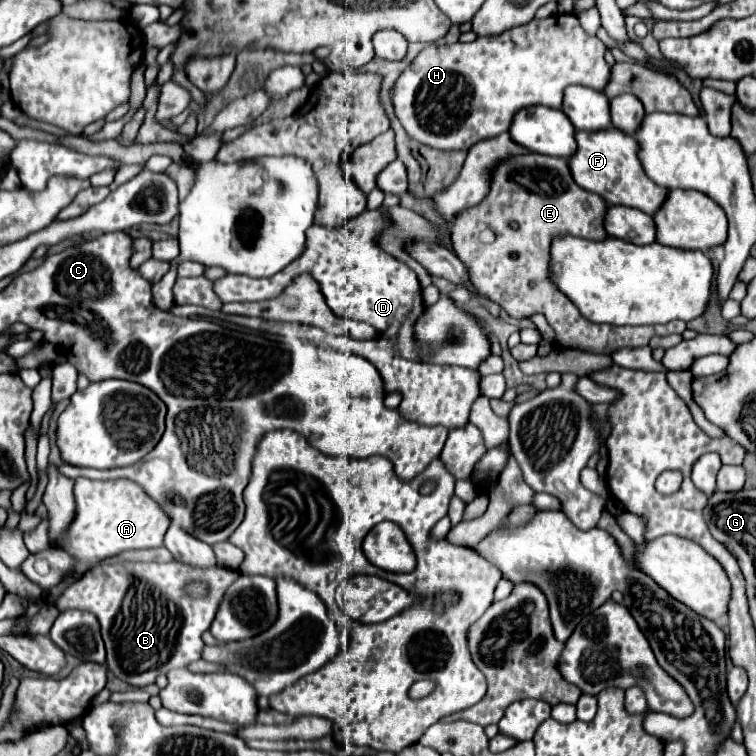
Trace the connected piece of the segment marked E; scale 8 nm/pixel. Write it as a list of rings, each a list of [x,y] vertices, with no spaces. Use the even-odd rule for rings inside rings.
[[[542,154],[508,158],[496,172],[496,178],[492,178],[488,198],[480,206],[464,210],[452,224],[452,248],[468,266],[470,282],[480,294],[498,302],[514,318],[528,318],[536,312],[544,314],[556,332],[556,344],[562,348],[610,356],[620,348],[648,346],[652,336],[682,334],[686,330],[682,320],[672,320],[662,326],[592,324],[550,280],[552,240],[558,236],[578,236],[602,242],[608,236],[604,228],[606,210],[608,204],[598,194],[574,182],[566,158]],[[512,222],[516,222],[518,228],[512,228]]]

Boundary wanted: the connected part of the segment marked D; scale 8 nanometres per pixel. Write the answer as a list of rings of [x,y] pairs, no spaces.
[[[380,206],[376,210],[364,210],[360,216],[348,220],[342,228],[326,228],[314,224],[308,230],[304,254],[290,262],[284,270],[270,278],[226,274],[214,282],[214,292],[222,302],[272,300],[278,298],[294,282],[294,278],[308,272],[320,284],[320,292],[324,294],[330,310],[334,310],[342,318],[370,324],[380,332],[380,336],[394,344],[402,358],[412,362],[424,362],[424,358],[432,354],[432,346],[420,342],[414,336],[414,326],[426,310],[422,300],[422,286],[416,274],[404,262],[384,252],[378,242],[382,230],[390,226],[390,218],[386,216],[386,212],[386,206]]]

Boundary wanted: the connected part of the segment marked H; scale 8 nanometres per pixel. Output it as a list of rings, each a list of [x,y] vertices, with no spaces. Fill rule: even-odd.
[[[554,14],[544,20],[534,18],[532,22],[510,28],[498,36],[478,36],[468,44],[428,44],[394,84],[394,110],[414,140],[438,150],[464,150],[476,144],[480,138],[492,138],[508,130],[514,116],[524,108],[538,104],[562,108],[564,90],[572,84],[604,92],[612,76],[612,68],[604,60],[606,50],[608,48],[602,40],[588,36],[582,30],[574,14]]]

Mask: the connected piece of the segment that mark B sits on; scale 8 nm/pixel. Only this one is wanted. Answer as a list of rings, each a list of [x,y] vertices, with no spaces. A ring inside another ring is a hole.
[[[132,560],[98,564],[60,594],[56,608],[60,612],[76,608],[94,614],[100,622],[108,670],[122,682],[138,688],[152,684],[160,674],[168,674],[174,668],[188,668],[202,658],[202,634],[210,628],[224,592],[238,578],[238,570],[218,564],[210,568],[182,562],[156,564]],[[190,580],[204,580],[210,586],[210,594],[200,600],[188,598],[182,586]]]

